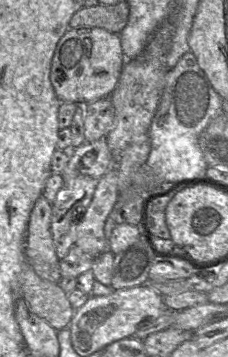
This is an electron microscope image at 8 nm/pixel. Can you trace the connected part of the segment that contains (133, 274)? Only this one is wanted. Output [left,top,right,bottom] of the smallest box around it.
[110,228,155,290]

